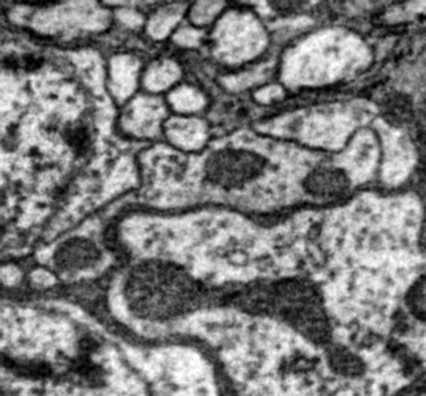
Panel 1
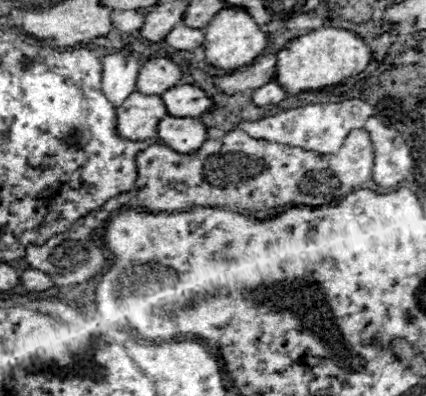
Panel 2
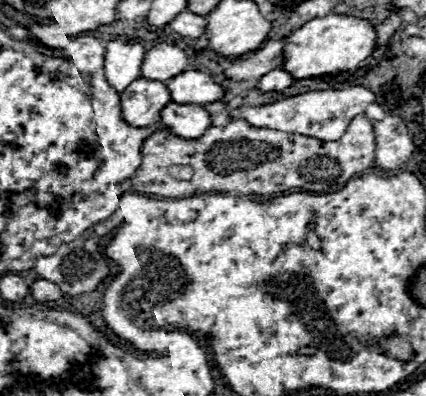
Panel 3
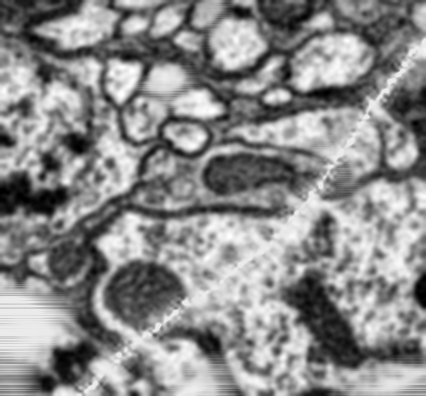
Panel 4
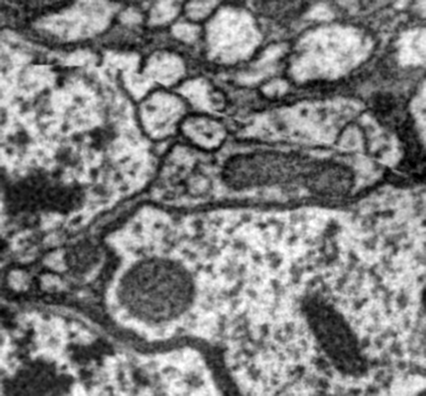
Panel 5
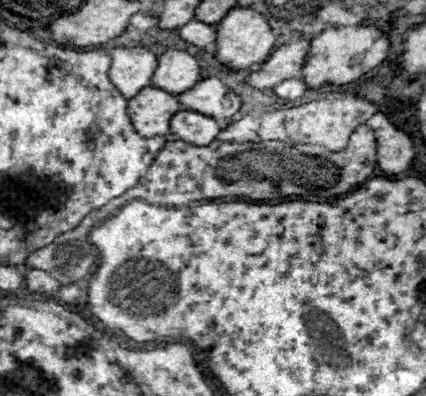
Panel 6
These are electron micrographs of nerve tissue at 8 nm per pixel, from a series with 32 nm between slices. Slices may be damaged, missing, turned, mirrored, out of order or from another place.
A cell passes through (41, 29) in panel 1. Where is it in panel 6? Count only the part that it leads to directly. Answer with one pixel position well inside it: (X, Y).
(105, 15)

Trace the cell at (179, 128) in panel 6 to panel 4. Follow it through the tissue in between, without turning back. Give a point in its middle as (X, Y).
(188, 138)

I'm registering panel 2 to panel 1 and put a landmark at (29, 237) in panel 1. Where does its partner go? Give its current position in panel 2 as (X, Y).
(23, 239)

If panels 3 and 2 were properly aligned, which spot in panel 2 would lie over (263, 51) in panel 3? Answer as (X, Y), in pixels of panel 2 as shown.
(261, 64)

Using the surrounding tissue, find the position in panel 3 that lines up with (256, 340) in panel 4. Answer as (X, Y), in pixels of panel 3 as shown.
(246, 335)

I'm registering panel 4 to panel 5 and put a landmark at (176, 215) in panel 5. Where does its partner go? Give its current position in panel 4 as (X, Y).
(159, 219)

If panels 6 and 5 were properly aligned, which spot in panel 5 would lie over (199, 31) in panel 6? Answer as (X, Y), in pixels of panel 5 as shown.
(188, 29)

